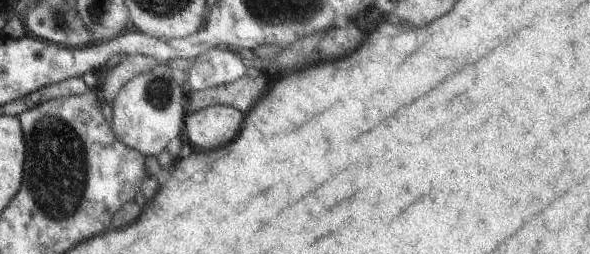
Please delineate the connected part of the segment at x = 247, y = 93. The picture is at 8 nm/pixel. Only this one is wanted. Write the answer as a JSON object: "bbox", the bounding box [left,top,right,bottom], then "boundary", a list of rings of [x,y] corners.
{"bbox":[185,73,269,115],"boundary":[[[246,73],[239,80],[207,88],[201,91],[187,91],[186,96],[189,106],[185,106],[185,113],[197,112],[209,106],[223,105],[239,110],[247,115],[253,106],[263,98],[269,88],[263,74],[252,78]]]}

